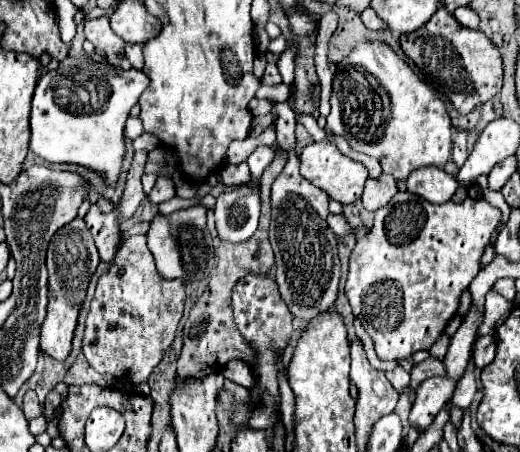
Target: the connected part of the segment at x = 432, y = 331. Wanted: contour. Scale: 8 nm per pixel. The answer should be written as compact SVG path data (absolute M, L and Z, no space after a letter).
M396 193L390 203L380 207L372 229L356 241L350 255L350 269L346 279L346 297L356 319L360 319L366 333L376 345L380 359L410 357L420 349L430 349L444 333L446 323L456 315L462 291L482 269L480 259L496 225L500 223L500 209L494 209L486 199L464 199L462 203L434 205L412 193Z

